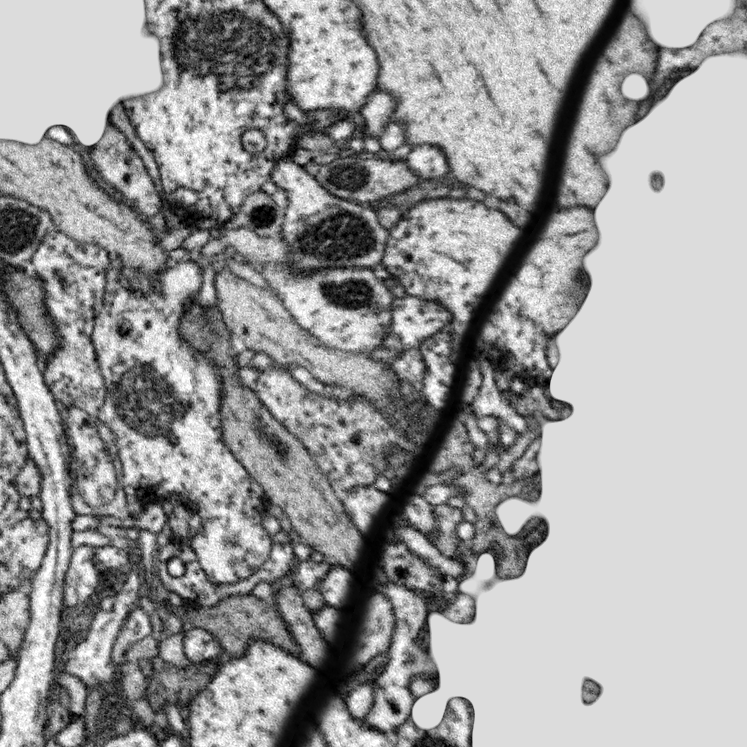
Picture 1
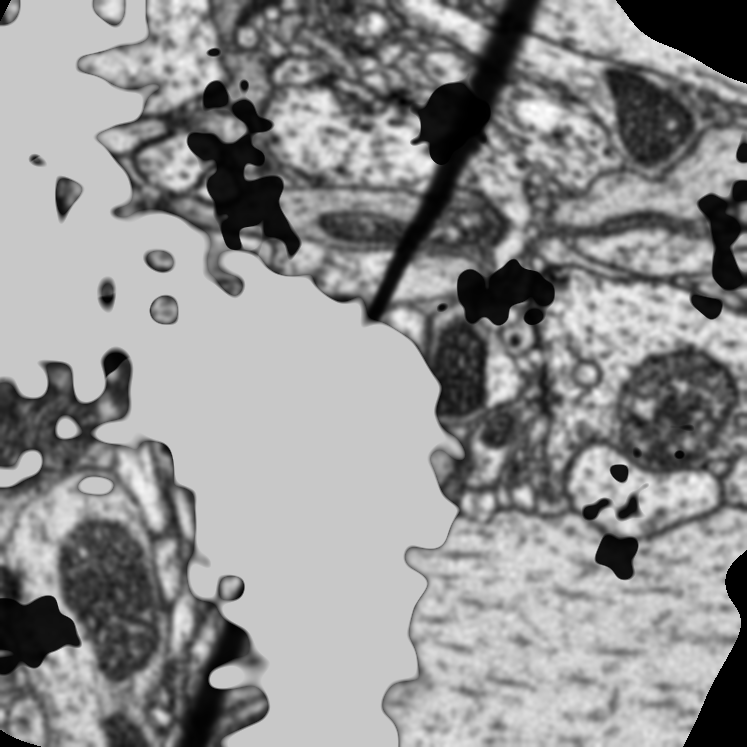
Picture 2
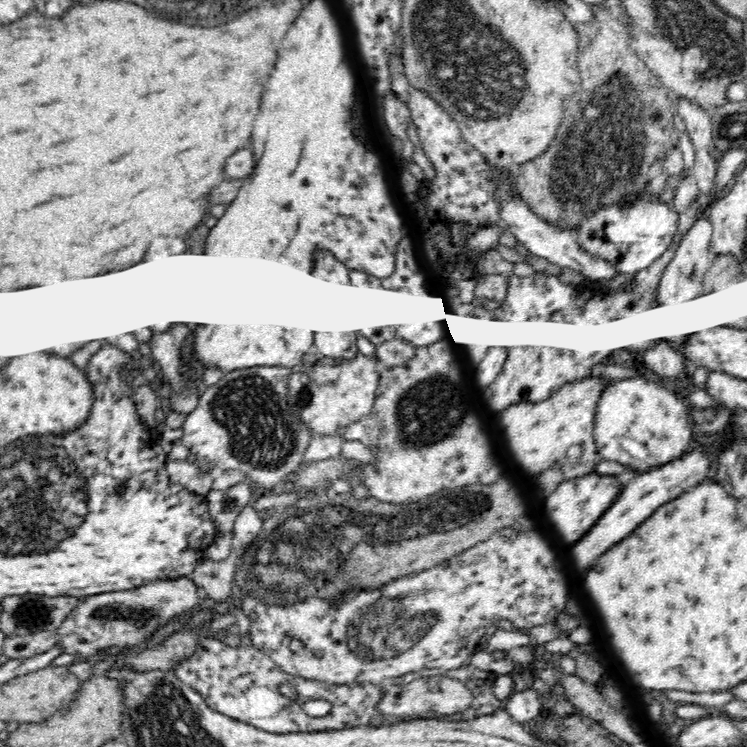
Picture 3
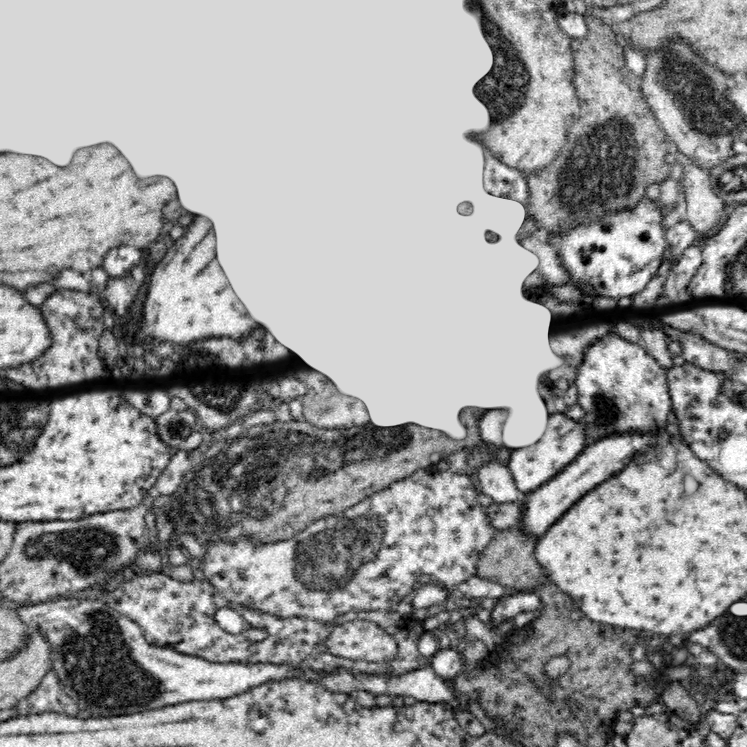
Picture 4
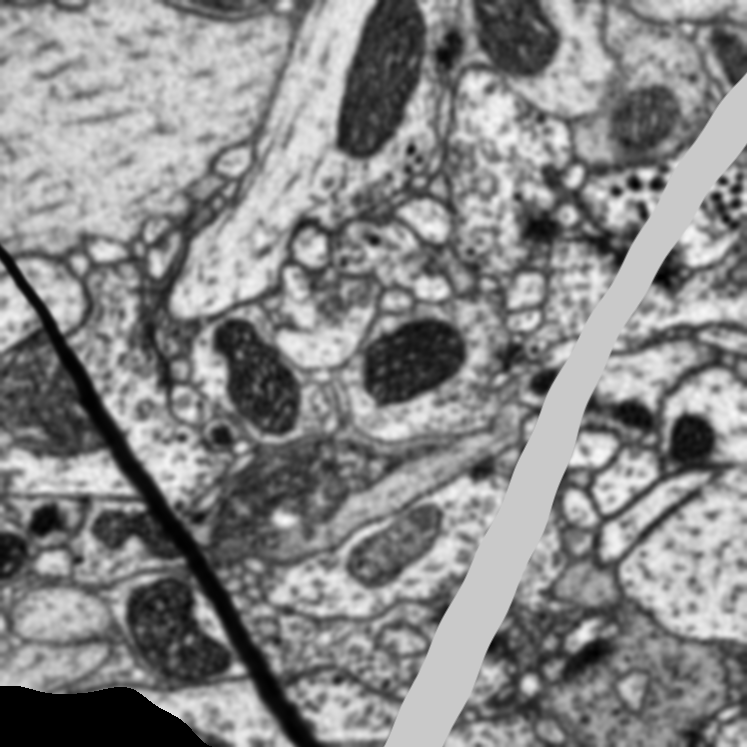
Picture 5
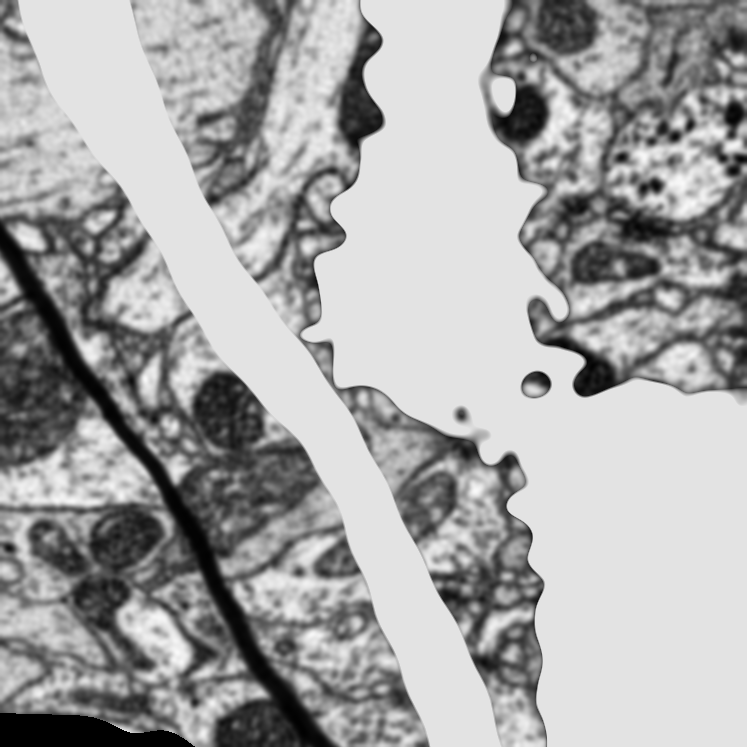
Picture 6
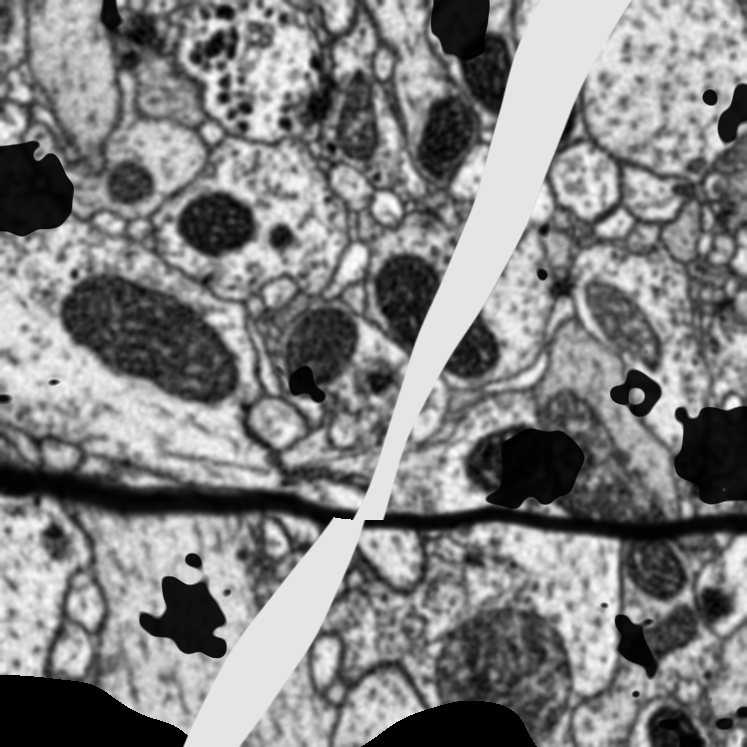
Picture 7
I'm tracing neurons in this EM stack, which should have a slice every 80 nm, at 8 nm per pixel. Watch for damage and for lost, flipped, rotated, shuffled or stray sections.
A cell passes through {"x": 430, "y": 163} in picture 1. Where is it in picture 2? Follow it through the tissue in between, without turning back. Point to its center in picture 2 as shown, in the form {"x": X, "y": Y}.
{"x": 478, "y": 504}

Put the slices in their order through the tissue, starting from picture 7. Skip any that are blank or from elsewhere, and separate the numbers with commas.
7, 6, 5, 4, 3, 2, 1

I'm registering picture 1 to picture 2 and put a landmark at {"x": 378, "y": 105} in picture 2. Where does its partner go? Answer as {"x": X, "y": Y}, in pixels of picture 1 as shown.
{"x": 167, "y": 506}

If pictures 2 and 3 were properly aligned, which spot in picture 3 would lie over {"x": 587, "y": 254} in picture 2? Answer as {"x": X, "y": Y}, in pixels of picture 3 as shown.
{"x": 176, "y": 585}

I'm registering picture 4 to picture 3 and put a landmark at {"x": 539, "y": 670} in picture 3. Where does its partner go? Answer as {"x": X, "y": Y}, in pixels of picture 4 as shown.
{"x": 462, "y": 624}

